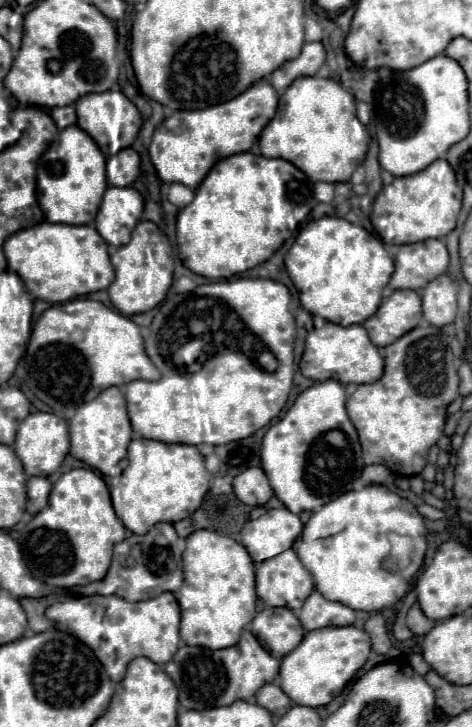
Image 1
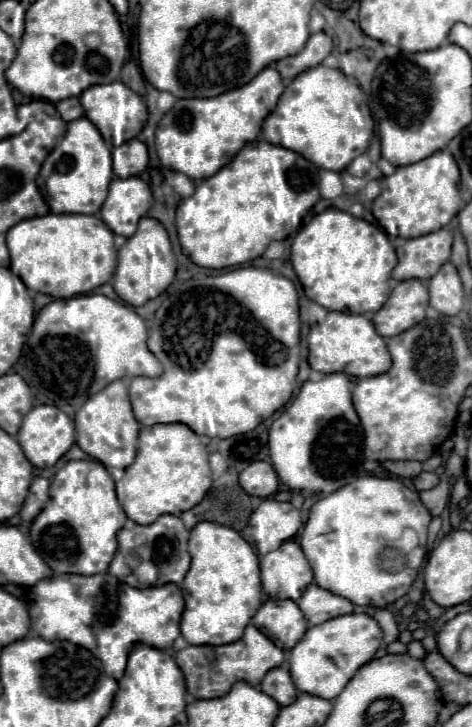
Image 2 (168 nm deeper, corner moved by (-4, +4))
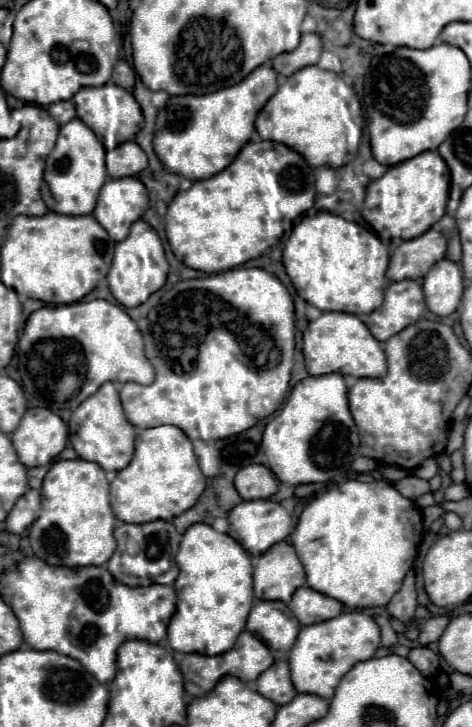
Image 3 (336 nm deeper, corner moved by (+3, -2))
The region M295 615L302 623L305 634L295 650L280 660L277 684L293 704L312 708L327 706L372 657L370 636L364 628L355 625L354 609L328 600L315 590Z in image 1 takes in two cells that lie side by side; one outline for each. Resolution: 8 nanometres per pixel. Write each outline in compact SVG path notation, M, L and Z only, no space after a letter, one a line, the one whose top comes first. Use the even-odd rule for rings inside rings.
M312 591L304 601L301 609L295 612L302 628L307 631L323 627L344 627L355 624L355 610L343 603L328 600L318 591Z
M355 624L307 631L295 650L280 660L277 684L293 704L312 708L327 706L341 694L369 657L372 657L370 636L364 628Z

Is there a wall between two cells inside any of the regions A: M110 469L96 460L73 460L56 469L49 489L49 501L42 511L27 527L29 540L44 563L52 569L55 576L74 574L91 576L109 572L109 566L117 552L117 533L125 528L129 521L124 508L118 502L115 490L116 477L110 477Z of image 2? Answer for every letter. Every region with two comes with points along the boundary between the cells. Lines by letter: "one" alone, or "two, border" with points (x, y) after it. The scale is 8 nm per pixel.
A: one

